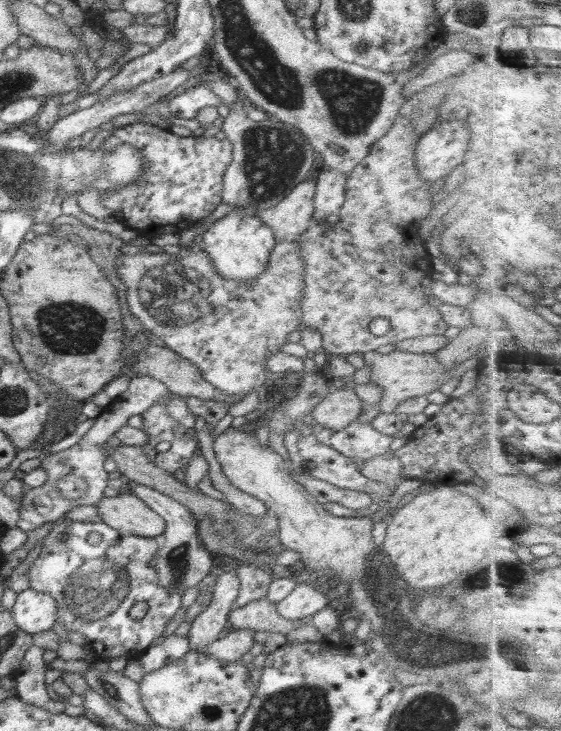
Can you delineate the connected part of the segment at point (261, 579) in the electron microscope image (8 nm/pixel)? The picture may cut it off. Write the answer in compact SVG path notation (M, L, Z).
M234 560L227 561L227 565L234 568L238 579L242 582L242 591L238 592L238 598L234 602L233 609L243 608L250 602L255 602L254 600L266 598L269 584L272 581L268 569Z

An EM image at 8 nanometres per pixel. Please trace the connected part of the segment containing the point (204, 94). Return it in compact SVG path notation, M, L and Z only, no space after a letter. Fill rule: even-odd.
M197 84L196 86L186 89L180 95L175 96L169 101L169 112L174 118L188 118L192 120L196 118L196 114L204 106L215 106L220 104L221 98L218 97L208 86L205 84Z

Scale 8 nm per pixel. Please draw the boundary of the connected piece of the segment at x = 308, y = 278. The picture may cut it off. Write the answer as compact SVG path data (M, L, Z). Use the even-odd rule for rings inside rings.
M398 116L394 121L392 129L372 146L368 156L347 175L345 201L339 210L340 220L331 228L312 224L298 239L298 250L304 262L300 323L320 332L323 351L329 356L360 355L406 338L442 336L449 327L420 284L421 279L432 271L432 257L420 238L419 230L421 220L428 218L428 212L434 204L430 200L426 182L418 180L418 138L413 134L413 125L407 122L408 118ZM374 318L386 318L390 322L388 334L376 336L370 332L368 326Z

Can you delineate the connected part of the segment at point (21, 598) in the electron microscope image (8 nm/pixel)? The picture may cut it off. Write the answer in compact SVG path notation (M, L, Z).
M32 588L18 593L10 613L16 626L30 635L50 630L57 622L54 598Z

